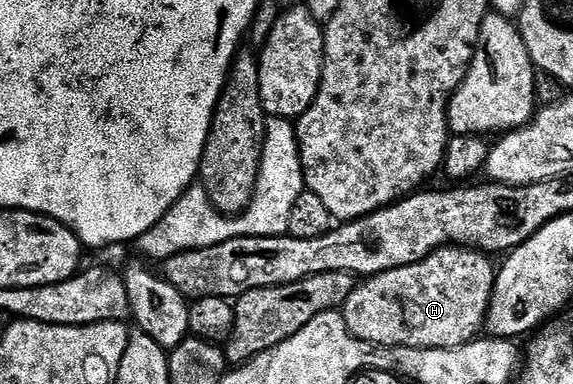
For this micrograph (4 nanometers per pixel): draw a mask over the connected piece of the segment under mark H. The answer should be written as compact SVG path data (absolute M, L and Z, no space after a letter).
M449 246L439 248L436 252L431 252L422 262L395 268L389 272L383 272L377 276L367 277L363 282L357 283L356 287L346 298L342 309L342 315L350 334L354 334L357 340L367 344L379 344L382 348L461 348L463 344L469 344L470 341L477 339L481 335L488 319L488 307L492 302L492 292L496 286L496 275L498 273L497 265L492 265L485 253L467 246Z

